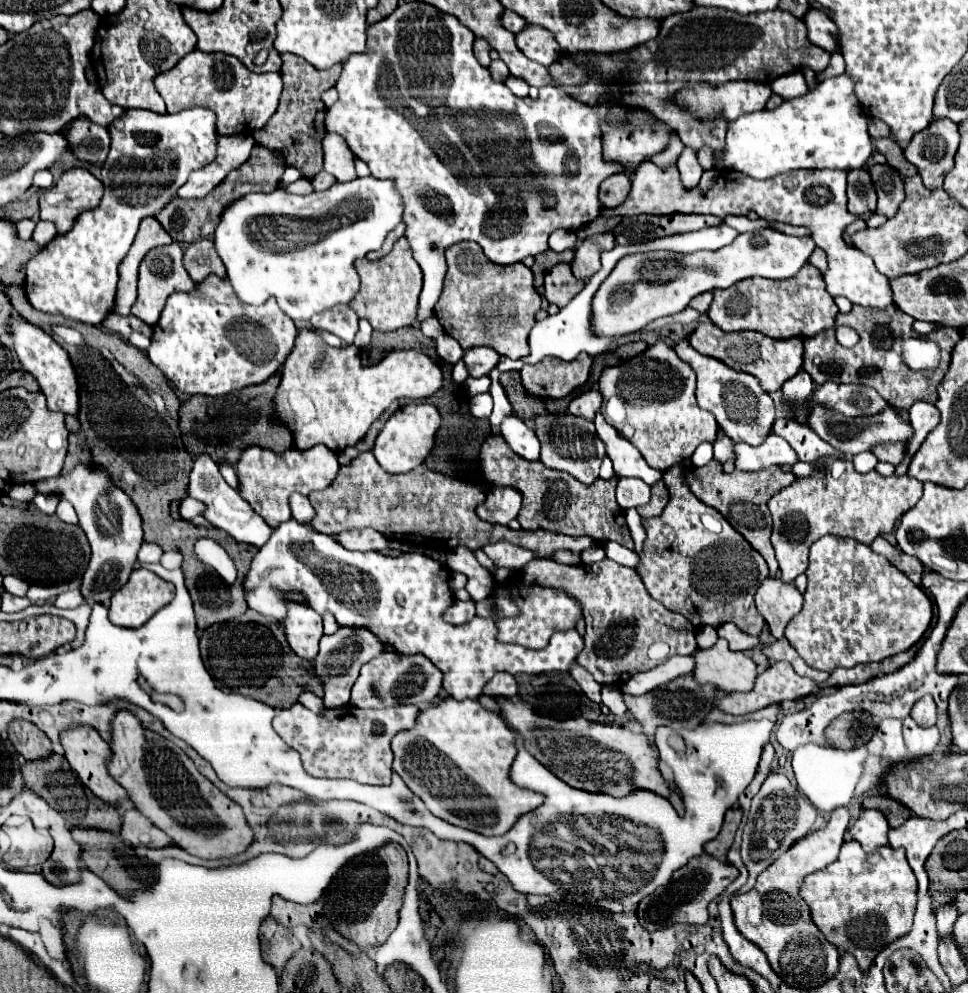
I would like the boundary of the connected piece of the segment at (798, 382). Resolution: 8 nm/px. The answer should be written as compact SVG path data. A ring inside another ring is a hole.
M798 372L788 382L784 382L782 406L784 406L786 420L796 420L800 416L800 408L802 408L804 400L808 400L812 390L814 390L814 382L806 372Z

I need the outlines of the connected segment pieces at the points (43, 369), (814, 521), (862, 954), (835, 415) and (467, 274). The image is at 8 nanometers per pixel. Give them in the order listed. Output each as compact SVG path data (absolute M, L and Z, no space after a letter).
M10 318L10 338L12 338L14 350L18 354L22 368L36 378L42 394L46 394L48 410L58 410L64 414L78 416L78 410L80 410L78 378L76 378L76 370L70 362L68 352L50 334L46 334L42 328L36 328L34 324L20 320L20 318Z
M848 462L848 470L838 480L828 474L826 466L818 468L816 474L808 478L796 478L768 502L774 518L772 546L776 550L782 580L794 582L798 574L806 572L810 546L818 538L834 534L840 538L854 538L862 544L872 544L876 536L892 532L900 516L916 506L920 498L922 482L916 482L916 478L896 474L880 476L876 470L860 474L854 470L852 462Z
M850 840L842 844L836 862L804 880L800 896L810 906L812 920L826 940L840 952L850 952L860 970L868 972L880 950L910 932L916 908L916 890L918 882L902 848L894 850L884 846L875 853L866 854L856 840Z
M814 406L812 412L808 412L806 424L822 438L826 440L830 446L834 446L838 452L842 454L858 454L858 452L866 452L872 450L872 446L876 444L884 444L884 442L906 442L912 436L912 426L904 420L898 418L896 408L890 406L886 408L882 414L876 416L862 416L862 418L848 418L842 416L836 410L828 410L826 406Z
M460 242L446 250L448 274L444 292L434 306L444 332L460 342L464 350L474 346L488 346L500 356L512 360L530 354L528 334L534 326L536 312L540 310L540 294L534 288L530 268L524 264L500 266L490 262L476 242Z

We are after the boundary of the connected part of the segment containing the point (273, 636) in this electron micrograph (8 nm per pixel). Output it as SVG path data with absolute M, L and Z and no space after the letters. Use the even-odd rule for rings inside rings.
M214 624L202 632L200 652L214 684L226 694L238 692L272 708L296 704L302 692L314 692L320 698L324 694L322 684L312 680L312 666L300 660L288 646L282 624Z

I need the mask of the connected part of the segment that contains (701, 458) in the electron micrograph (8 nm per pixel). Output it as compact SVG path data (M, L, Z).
M700 444L698 448L696 448L696 452L692 454L692 466L696 466L696 468L700 468L700 466L704 466L704 464L708 464L710 460L712 460L712 444Z

